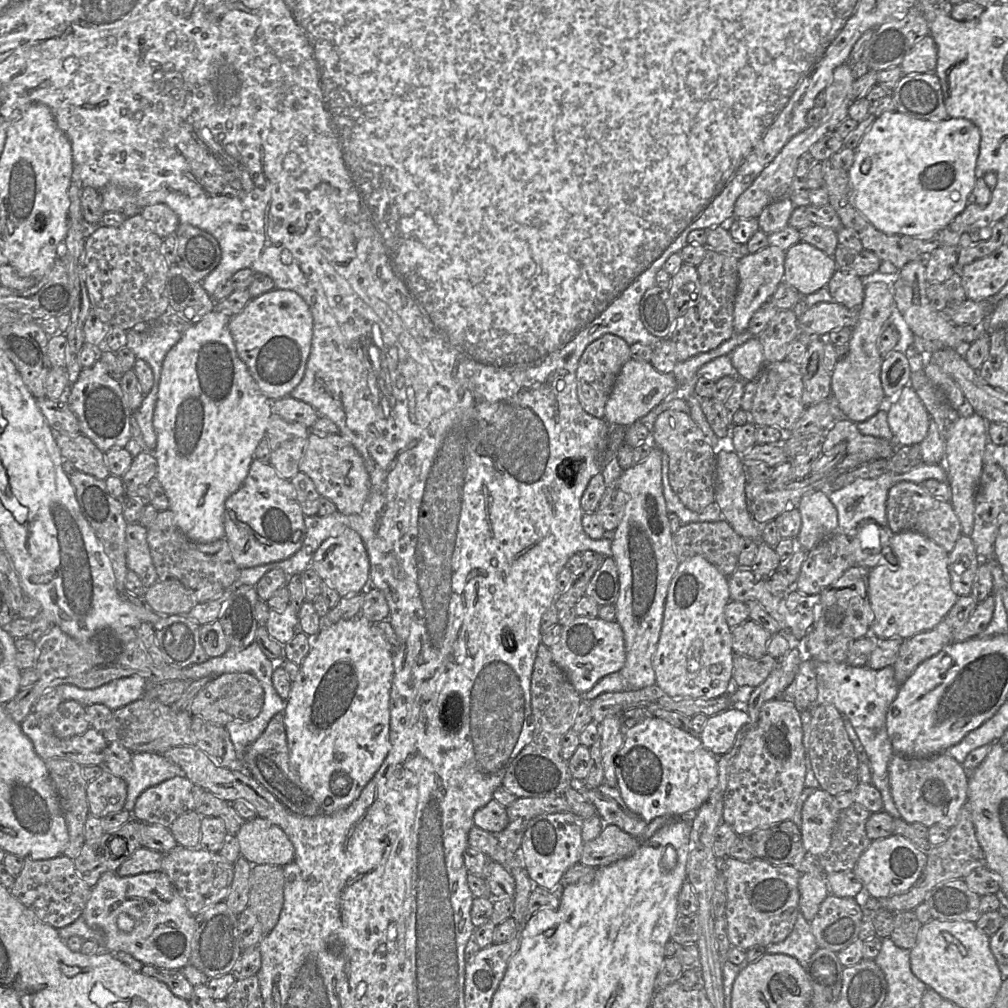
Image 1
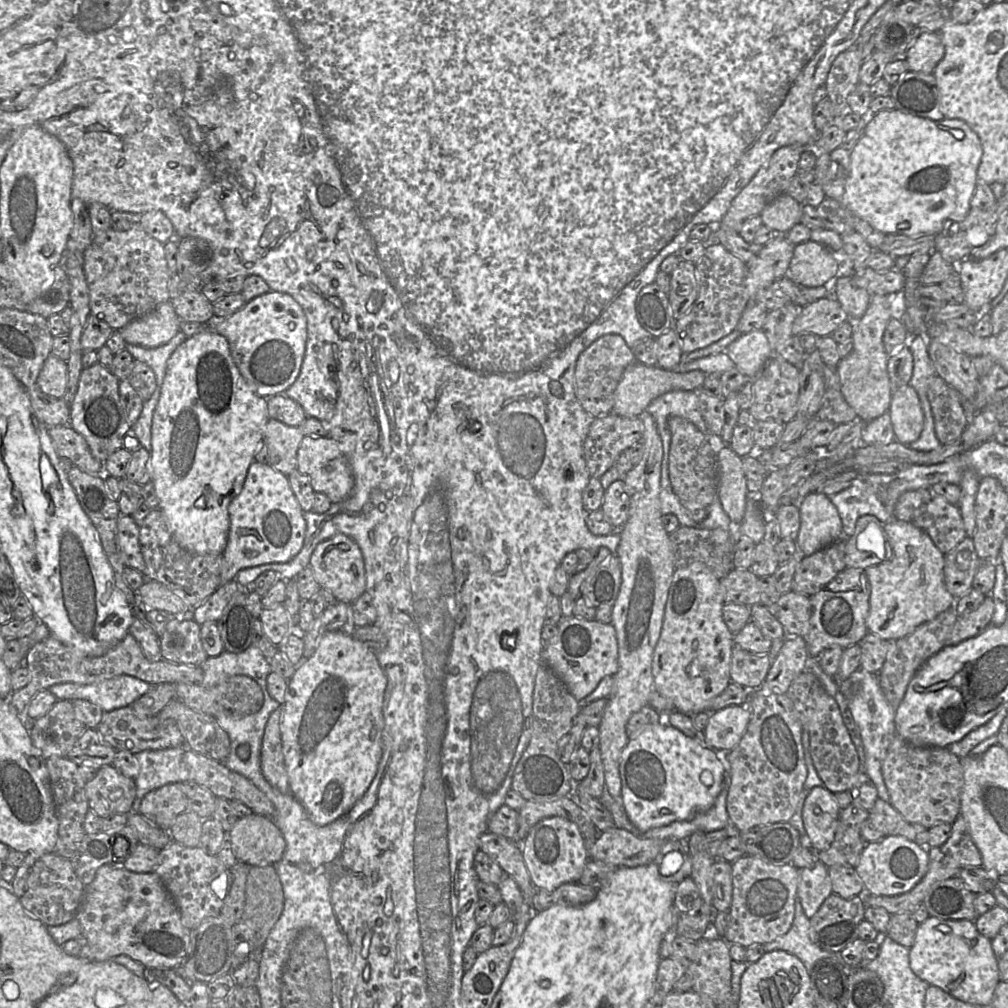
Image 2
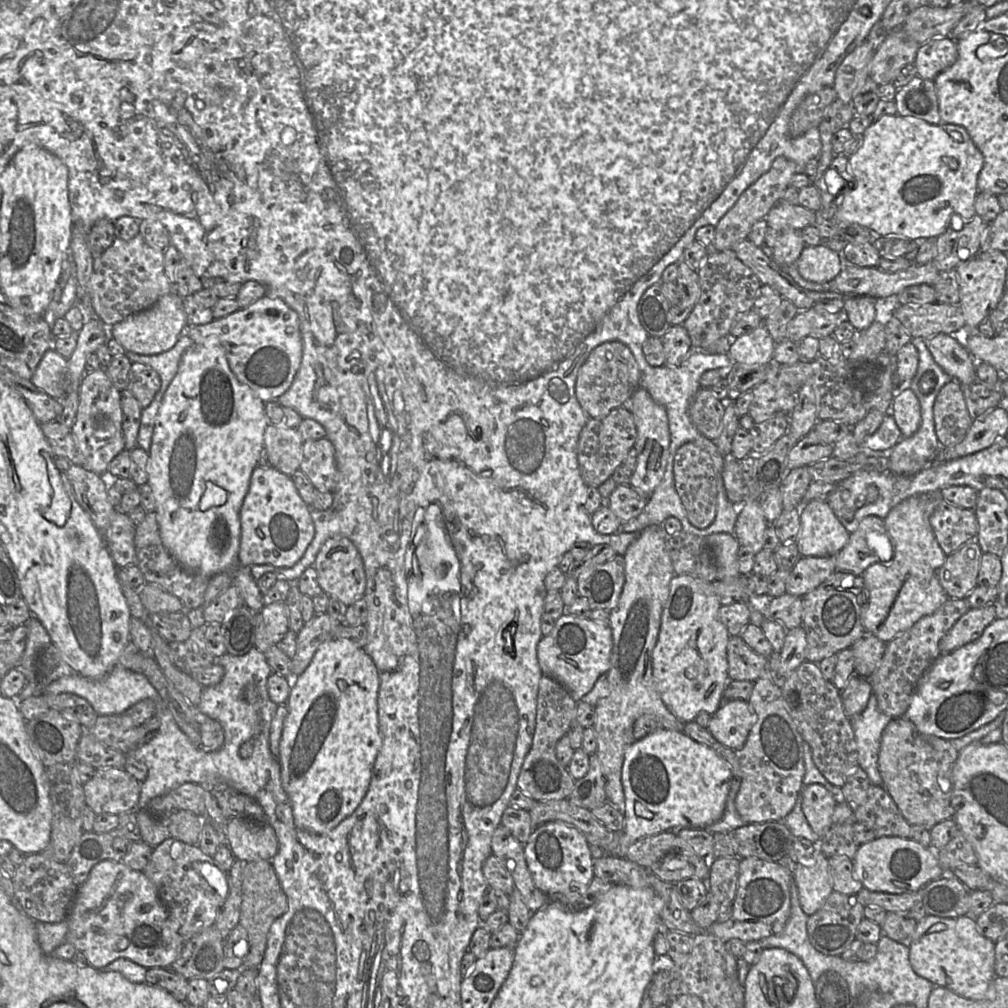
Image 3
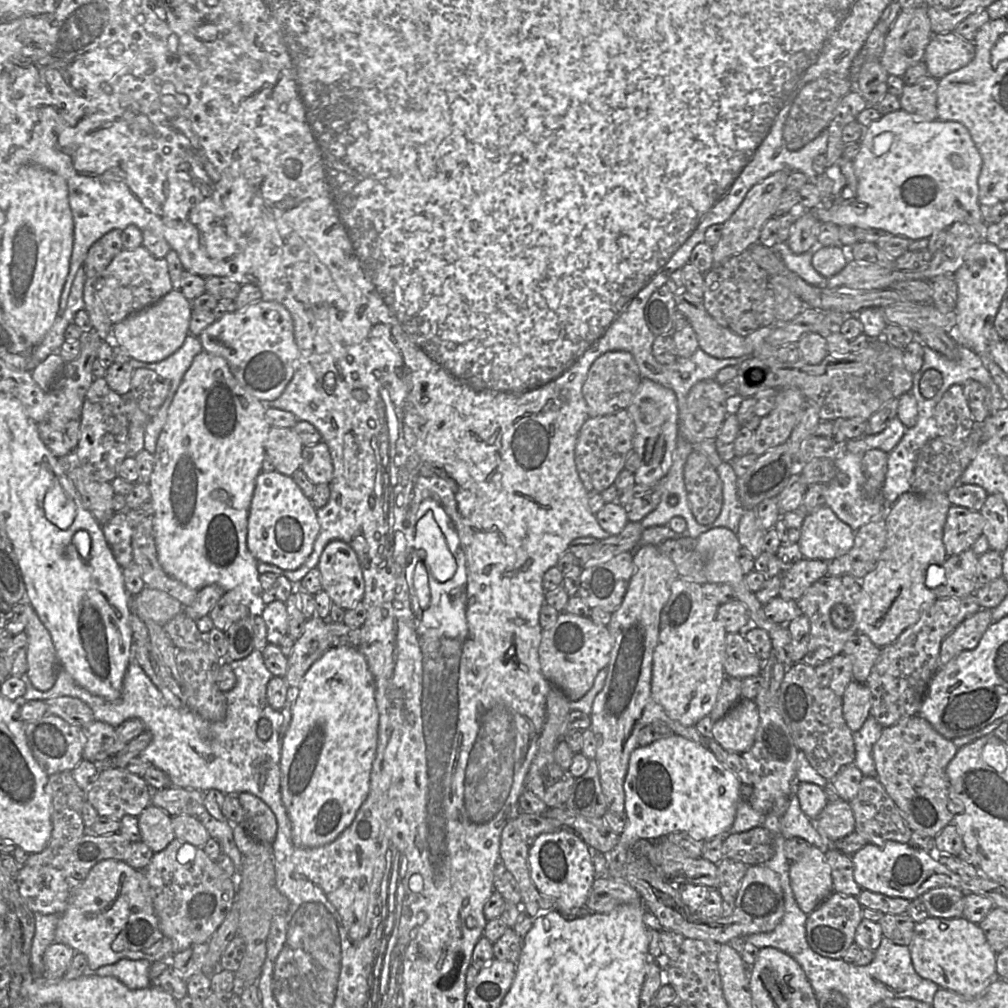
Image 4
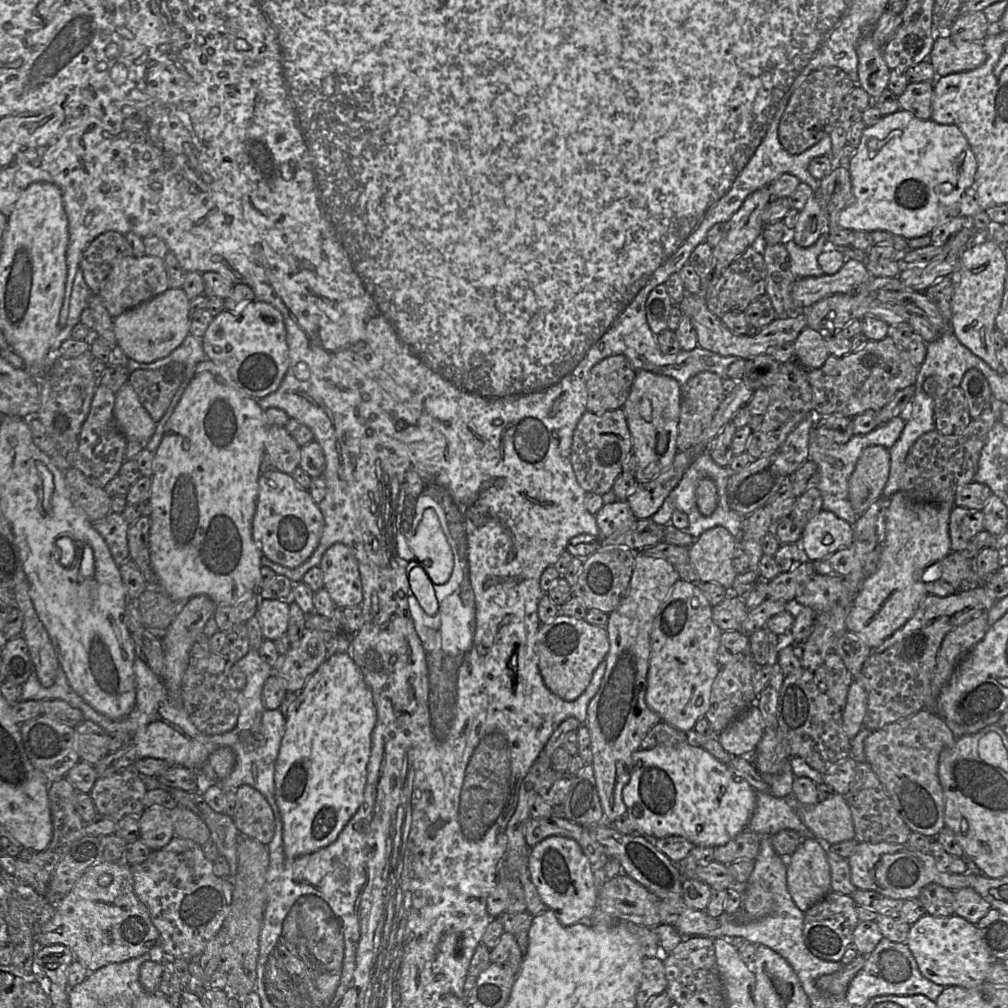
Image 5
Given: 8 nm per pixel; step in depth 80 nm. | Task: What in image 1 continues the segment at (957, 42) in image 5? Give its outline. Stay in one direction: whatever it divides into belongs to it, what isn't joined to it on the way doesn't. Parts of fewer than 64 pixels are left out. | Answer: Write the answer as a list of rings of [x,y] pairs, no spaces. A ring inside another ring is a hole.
[[[931,35],[918,40],[904,57],[900,68],[903,75],[936,72],[937,47]]]

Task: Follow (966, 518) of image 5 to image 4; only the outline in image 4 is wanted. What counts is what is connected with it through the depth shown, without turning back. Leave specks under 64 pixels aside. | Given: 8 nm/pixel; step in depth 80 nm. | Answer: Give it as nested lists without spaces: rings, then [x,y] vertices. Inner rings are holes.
[[[951,505],[943,529],[947,556],[958,555],[972,548],[982,534],[984,517],[980,511]]]

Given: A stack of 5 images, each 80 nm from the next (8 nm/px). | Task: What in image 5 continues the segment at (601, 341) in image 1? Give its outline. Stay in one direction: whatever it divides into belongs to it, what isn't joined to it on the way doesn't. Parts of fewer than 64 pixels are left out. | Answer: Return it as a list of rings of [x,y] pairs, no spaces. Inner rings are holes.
[[[623,355],[609,356],[597,363],[587,381],[587,411],[603,413],[622,409],[636,372]]]

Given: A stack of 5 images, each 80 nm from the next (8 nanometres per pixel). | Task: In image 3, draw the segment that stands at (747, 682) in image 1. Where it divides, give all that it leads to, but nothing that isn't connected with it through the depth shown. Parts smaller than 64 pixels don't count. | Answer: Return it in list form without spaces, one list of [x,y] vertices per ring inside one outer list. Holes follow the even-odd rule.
[[[730,636],[727,656],[731,681],[755,682],[768,667],[768,658],[754,652],[740,636]]]

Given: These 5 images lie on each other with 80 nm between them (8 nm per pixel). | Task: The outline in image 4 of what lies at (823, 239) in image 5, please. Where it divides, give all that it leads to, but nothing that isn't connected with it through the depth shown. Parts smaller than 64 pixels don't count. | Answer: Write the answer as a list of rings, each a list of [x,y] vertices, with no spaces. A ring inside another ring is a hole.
[[[777,242],[772,248],[772,251],[776,253],[783,261],[785,266],[806,283],[817,286],[820,288],[826,287],[827,279],[821,276],[812,266],[813,253],[822,247],[819,244],[815,244],[810,250],[802,254],[794,254],[786,242]]]

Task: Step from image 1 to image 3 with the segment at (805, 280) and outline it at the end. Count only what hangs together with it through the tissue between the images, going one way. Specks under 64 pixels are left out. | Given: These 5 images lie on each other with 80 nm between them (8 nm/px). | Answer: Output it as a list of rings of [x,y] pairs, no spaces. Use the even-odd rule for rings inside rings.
[[[823,244],[806,245],[796,266],[803,279],[814,283],[828,283],[842,270],[838,252]]]

